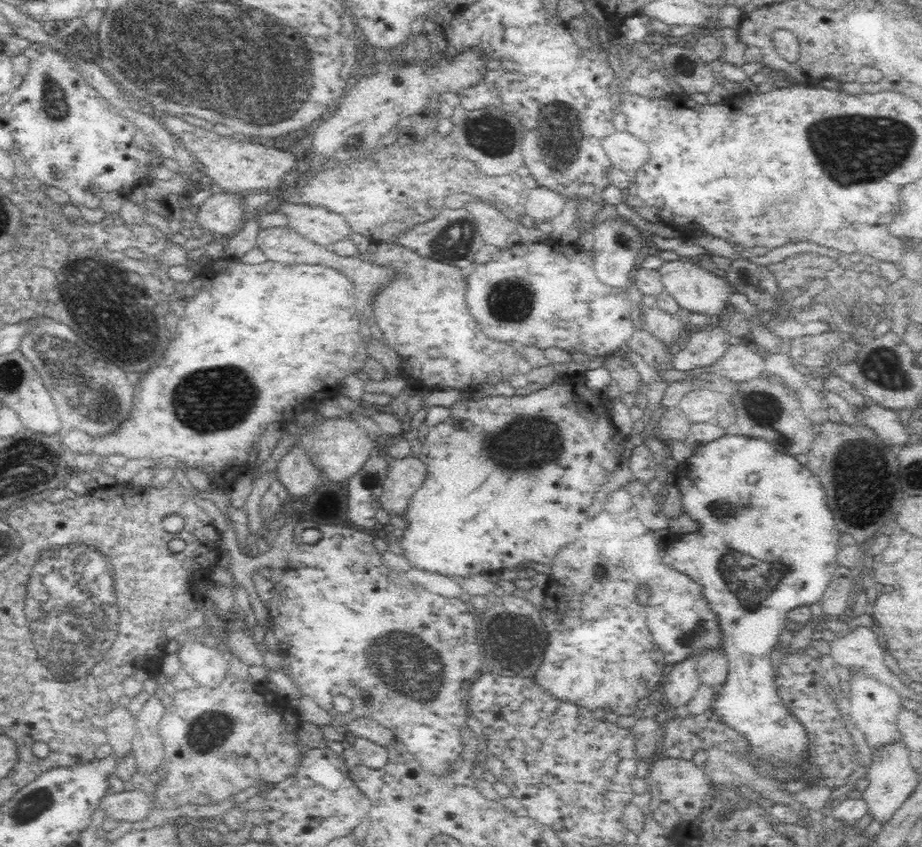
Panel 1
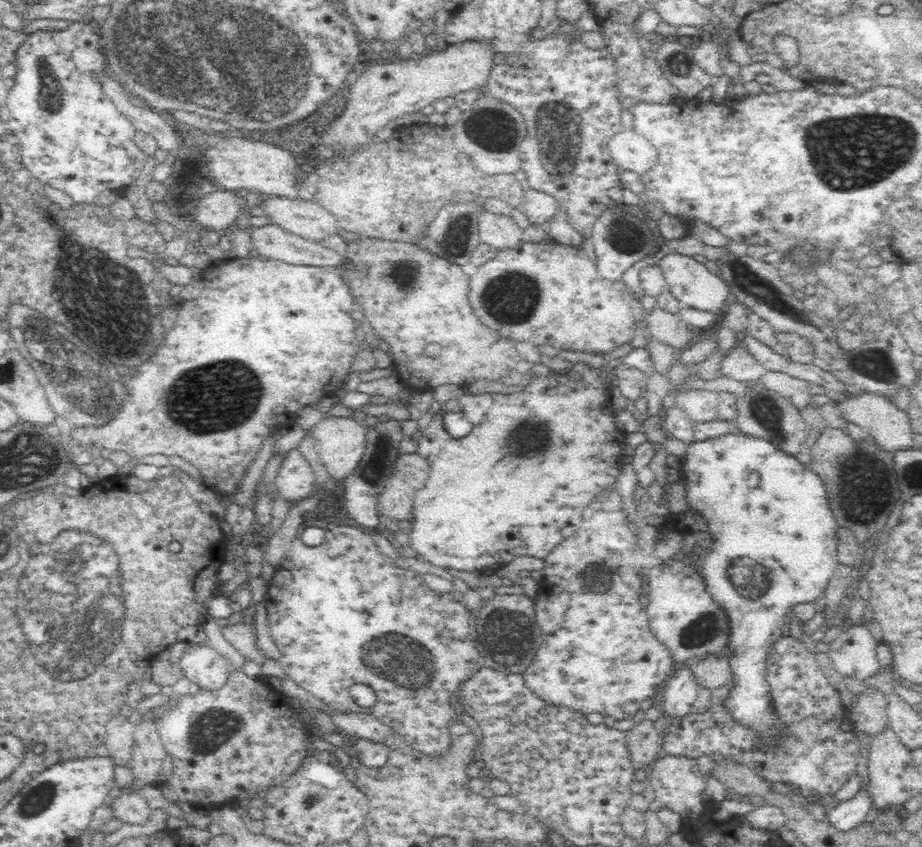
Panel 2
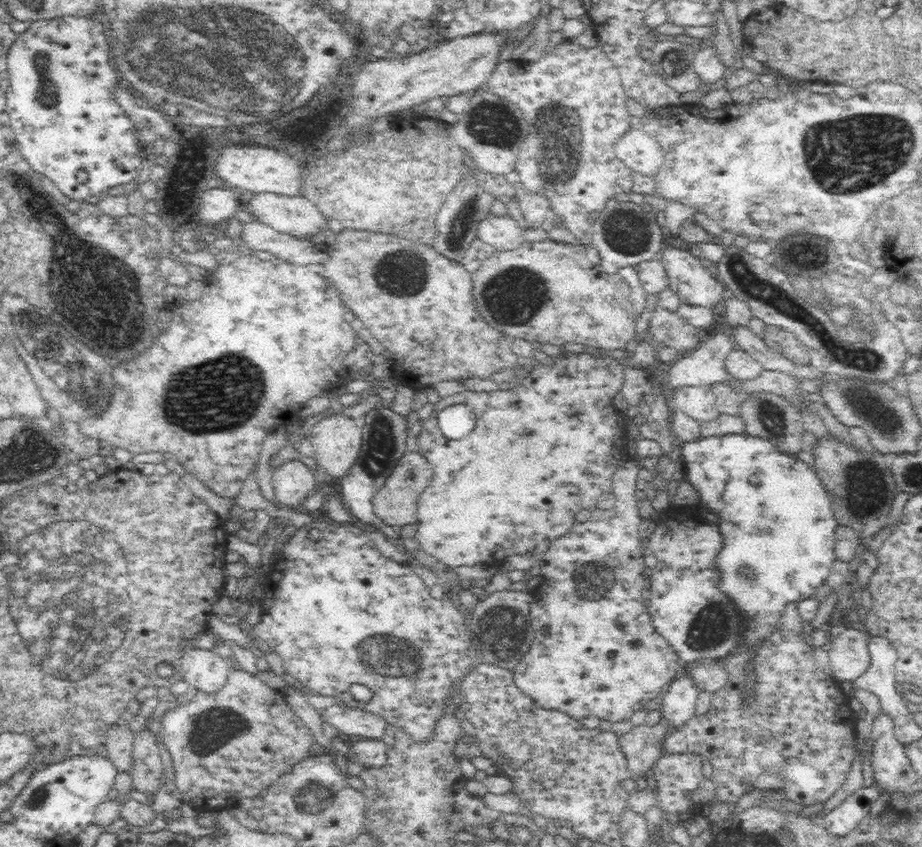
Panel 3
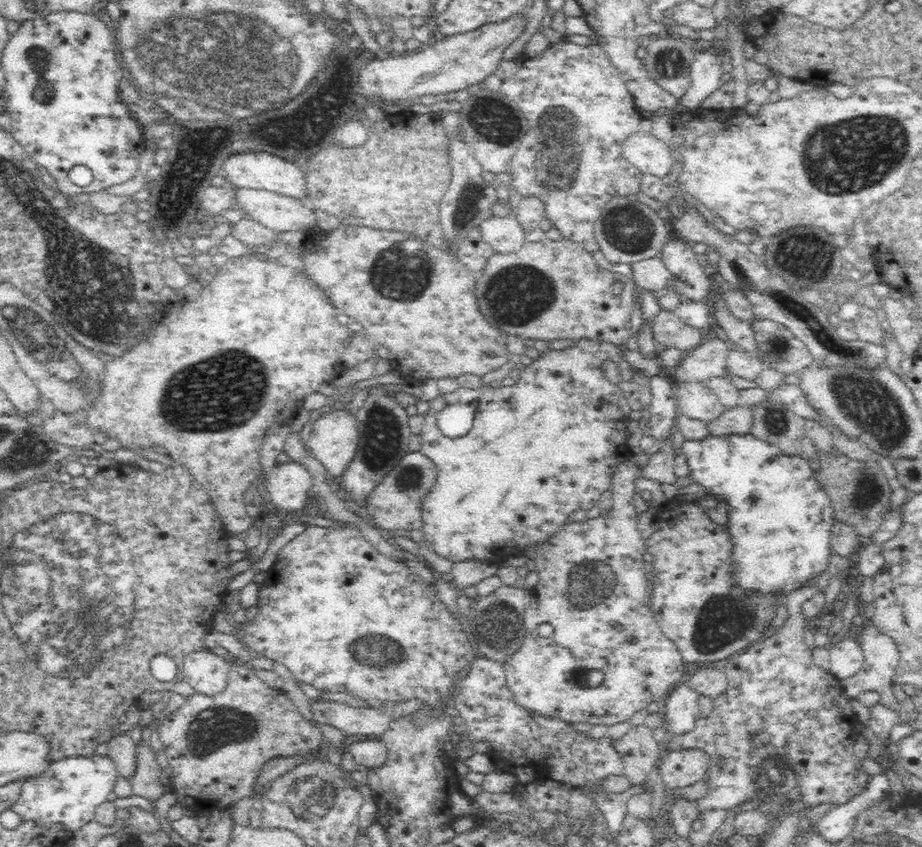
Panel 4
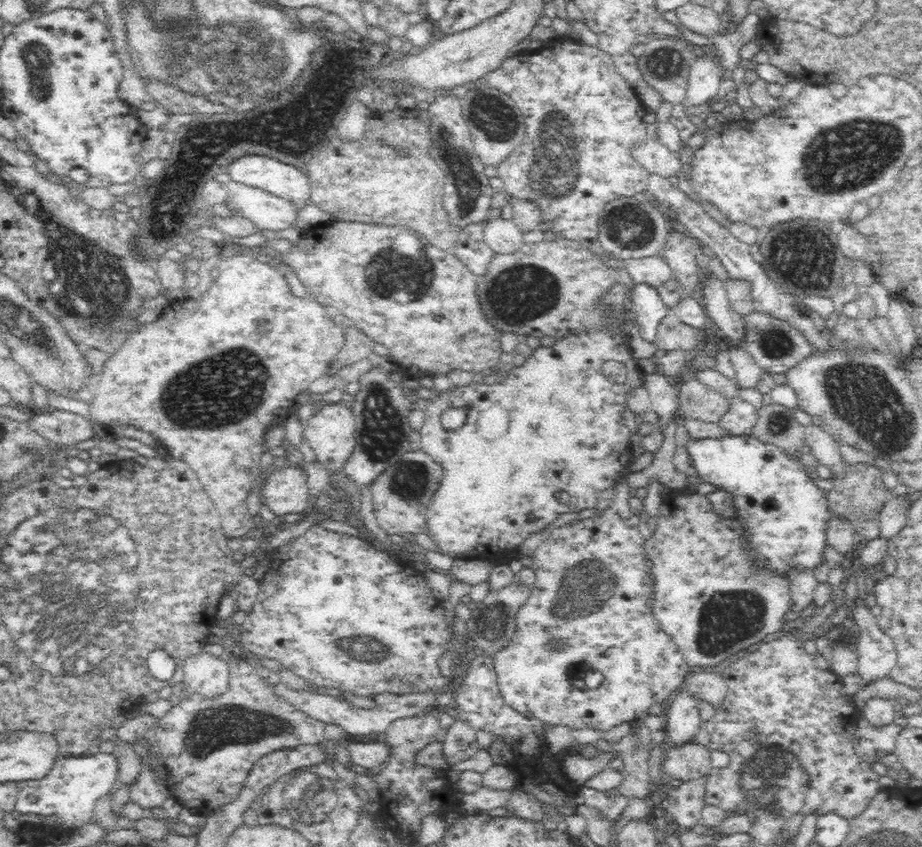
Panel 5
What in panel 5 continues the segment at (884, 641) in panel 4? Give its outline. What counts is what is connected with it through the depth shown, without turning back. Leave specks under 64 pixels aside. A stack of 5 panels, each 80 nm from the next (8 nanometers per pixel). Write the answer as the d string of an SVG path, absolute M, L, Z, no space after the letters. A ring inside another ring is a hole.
M856 597L855 605L853 614L855 614L859 633L854 646L859 655L859 665L855 673L841 678L844 693L851 699L858 696L859 692L863 688L866 688L866 686L870 686L874 682L879 682L882 678L889 678L892 673L892 668L896 666L896 662L898 661L894 640L878 627L871 610L866 607L864 599Z

